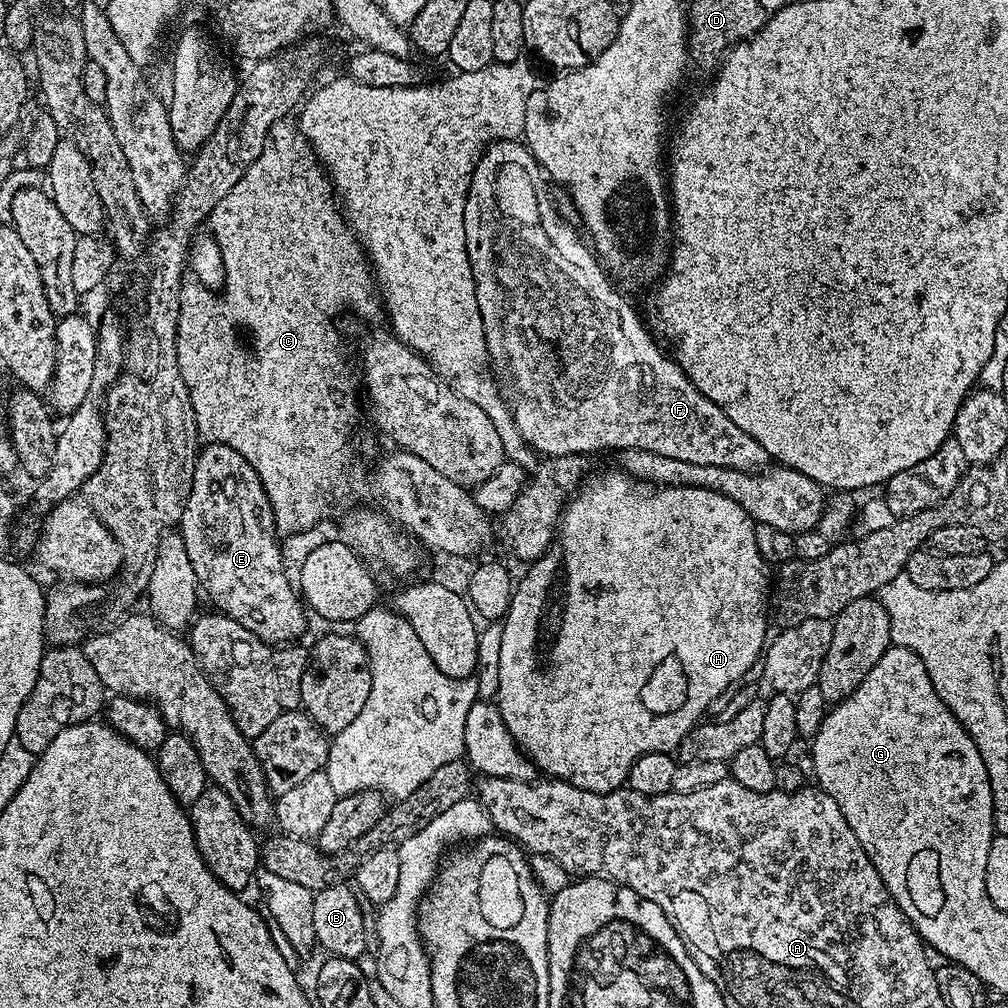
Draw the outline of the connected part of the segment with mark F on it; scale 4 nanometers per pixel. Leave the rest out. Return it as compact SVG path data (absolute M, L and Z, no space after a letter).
M496 140L484 149L484 153L480 155L480 160L476 164L464 215L468 261L470 270L474 274L474 290L478 298L478 310L482 314L484 323L488 358L502 385L502 392L512 411L514 422L517 423L518 431L525 442L544 458L584 456L589 454L588 452L604 452L607 448L616 448L615 450L633 448L634 450L650 450L666 458L678 458L678 462L694 462L694 466L718 466L751 473L763 469L770 460L766 450L758 446L756 437L734 426L734 422L730 422L730 418L726 418L726 414L714 402L710 402L710 398L706 398L706 394L702 394L702 390L698 390L694 382L690 382L688 373L680 369L675 359L667 351L664 353L652 341L653 333L651 331L648 333L644 329L639 314L616 293L615 288L608 281L609 273L601 264L597 253L587 243L584 245L580 241L579 234L560 217L559 210L552 205L552 196L548 193L544 180L546 181L545 173L527 144L520 140Z

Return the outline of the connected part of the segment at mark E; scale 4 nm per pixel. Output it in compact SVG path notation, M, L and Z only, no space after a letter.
M209 443L204 447L199 449L196 465L194 466L194 472L192 474L192 485L188 491L188 497L184 499L184 509L180 515L178 525L180 537L186 542L186 554L190 558L190 566L194 566L197 585L202 589L203 595L205 592L205 594L217 604L213 605L215 605L223 615L234 618L234 622L246 626L246 630L250 630L259 640L264 641L265 644L269 646L283 646L289 642L299 641L301 639L299 636L303 634L304 627L308 624L307 618L304 617L306 608L302 603L301 597L298 595L297 589L294 587L293 581L292 584L288 581L288 572L284 569L284 556L280 553L279 542L276 541L276 539L278 539L278 533L276 523L274 522L272 507L266 498L266 490L254 470L254 466L250 466L250 462L246 462L246 458L242 458L242 454L238 454L238 450L230 450L230 446L226 446L225 444Z

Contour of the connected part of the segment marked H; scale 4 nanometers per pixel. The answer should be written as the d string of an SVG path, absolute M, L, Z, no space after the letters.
M615 471L606 473L604 481L590 481L591 479L589 479L565 503L562 515L558 521L558 535L555 537L554 543L538 559L531 561L529 568L532 569L521 580L519 577L518 583L515 585L512 601L508 607L508 615L502 621L504 629L500 632L500 653L496 656L496 697L494 697L494 703L502 714L502 722L506 726L506 730L512 735L512 741L536 765L541 773L547 774L552 778L574 781L582 790L590 790L591 792L617 792L619 788L625 787L628 783L630 766L634 766L634 762L638 762L638 758L642 758L642 754L650 754L651 752L675 753L680 747L682 738L686 738L689 730L705 719L710 702L714 702L714 698L725 695L728 688L744 680L746 670L750 670L750 666L754 666L754 662L761 659L762 653L766 648L766 641L770 636L770 631L768 632L768 620L770 624L770 566L758 554L758 542L756 541L757 523L752 516L746 514L746 510L742 510L742 506L738 506L738 502L734 502L734 498L709 488L686 486L685 484L679 486L657 486L647 480L638 480L635 476L627 475L623 471Z

